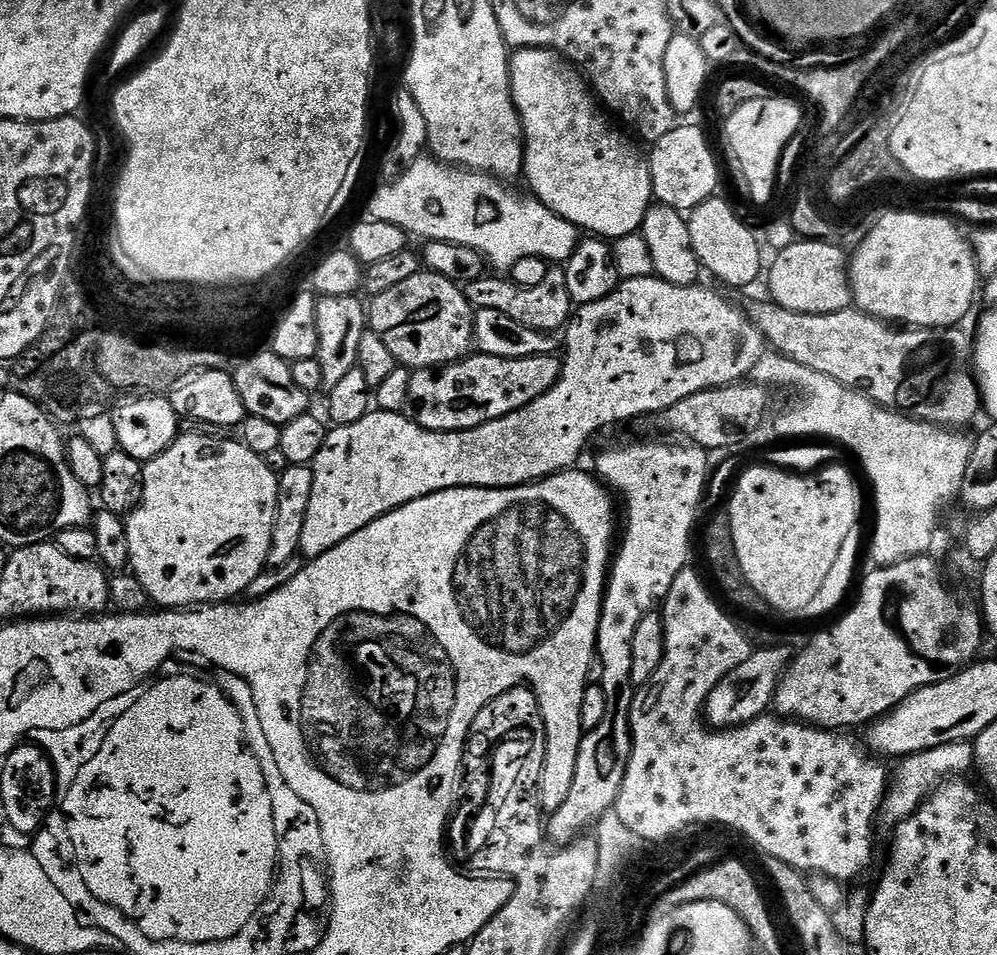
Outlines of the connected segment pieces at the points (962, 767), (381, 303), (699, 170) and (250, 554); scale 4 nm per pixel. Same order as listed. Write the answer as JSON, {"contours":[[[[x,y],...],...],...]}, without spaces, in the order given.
{"contours":[[[[957,742],[943,744],[925,752],[915,752],[913,756],[903,757],[899,761],[900,770],[891,777],[890,791],[884,798],[884,806],[878,817],[881,825],[895,826],[905,817],[913,816],[921,804],[941,787],[949,778],[960,778],[963,772],[972,772],[974,768],[974,748],[971,743]]],[[[421,270],[414,274],[414,278],[406,278],[406,282],[398,282],[394,290],[386,290],[375,297],[370,304],[370,328],[386,342],[390,354],[394,354],[397,365],[409,370],[417,368],[434,368],[446,364],[453,364],[462,360],[473,351],[472,322],[474,309],[468,302],[465,289],[455,280],[448,280],[444,276],[429,270]]],[[[681,123],[679,126],[674,127],[670,130],[670,134],[666,134],[666,138],[658,138],[656,144],[651,145],[650,151],[652,151],[652,160],[650,159],[650,175],[652,178],[652,195],[659,203],[676,208],[680,212],[685,214],[691,213],[692,209],[697,208],[702,202],[713,199],[717,195],[716,187],[720,184],[720,168],[716,165],[716,156],[712,153],[712,148],[708,145],[708,136],[699,128],[696,124],[684,124]]],[[[192,432],[181,434],[165,452],[158,454],[158,458],[147,461],[142,468],[142,483],[138,489],[138,503],[127,517],[128,537],[130,538],[130,568],[140,579],[142,586],[146,586],[149,601],[164,610],[188,610],[193,606],[211,606],[217,602],[228,602],[239,592],[253,587],[254,578],[263,572],[268,562],[268,551],[272,541],[272,527],[274,514],[278,506],[278,482],[280,481],[277,469],[272,468],[267,459],[254,450],[250,450],[239,439],[215,440],[212,436],[199,436]]]]}

